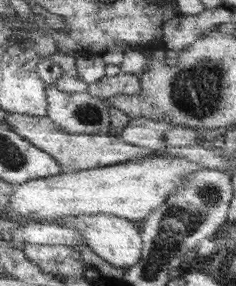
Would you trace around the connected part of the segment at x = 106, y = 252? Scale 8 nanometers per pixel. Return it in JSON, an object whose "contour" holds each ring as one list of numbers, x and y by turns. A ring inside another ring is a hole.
{"contour":[[91,214,57,218,55,224,77,229,81,232,84,242,91,247,102,259,121,269,134,267,142,261,144,252,144,239,141,235,141,224,133,220,111,214]]}

